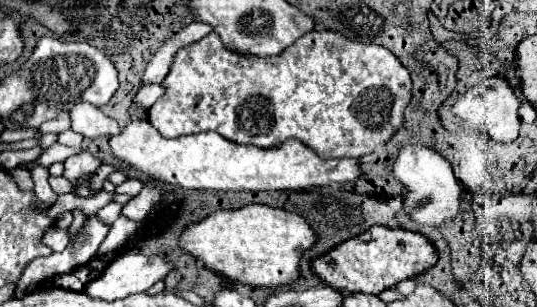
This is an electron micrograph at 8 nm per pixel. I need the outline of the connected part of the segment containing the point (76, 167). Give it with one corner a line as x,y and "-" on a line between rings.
82,151
79,154
69,157
64,162
63,176
71,181
74,189
77,189
79,179
91,175
91,173
95,171
95,167
99,167
99,165
97,165
97,159
91,157
91,153

